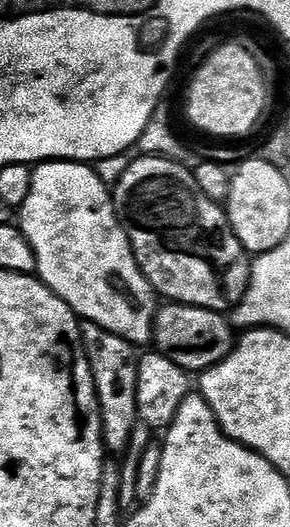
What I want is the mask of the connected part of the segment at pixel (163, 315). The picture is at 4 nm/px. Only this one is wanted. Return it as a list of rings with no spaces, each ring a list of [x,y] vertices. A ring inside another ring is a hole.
[[[169,302],[158,307],[157,319],[153,322],[152,343],[156,351],[171,358],[171,362],[186,372],[200,374],[227,358],[235,343],[235,329],[222,313],[190,304]]]

